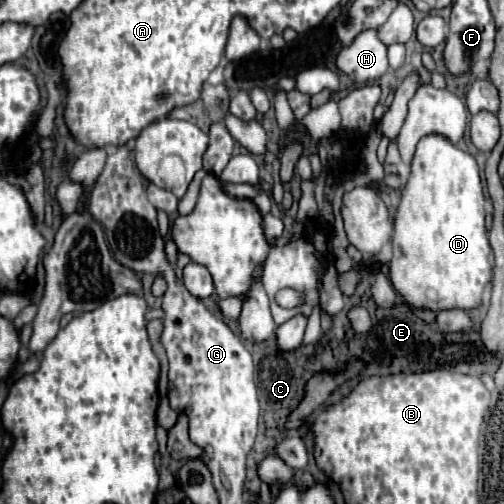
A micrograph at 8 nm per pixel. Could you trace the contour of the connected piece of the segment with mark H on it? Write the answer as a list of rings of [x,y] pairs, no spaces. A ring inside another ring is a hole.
[[[364,30],[340,50],[336,66],[356,84],[374,82],[388,70],[388,46],[380,40],[378,30]]]

